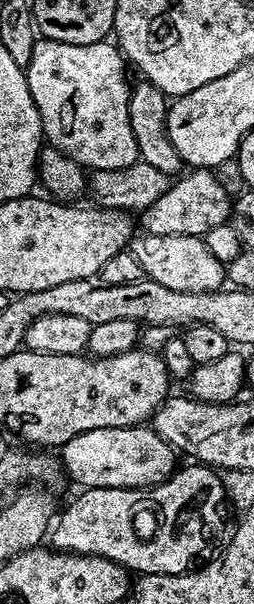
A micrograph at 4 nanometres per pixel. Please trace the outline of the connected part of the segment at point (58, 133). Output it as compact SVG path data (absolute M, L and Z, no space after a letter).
M38 38L31 53L29 66L24 68L31 97L41 114L44 138L82 168L102 171L123 169L138 162L137 142L131 114L131 79L125 76L127 60L112 42L91 45L67 45L59 41Z

